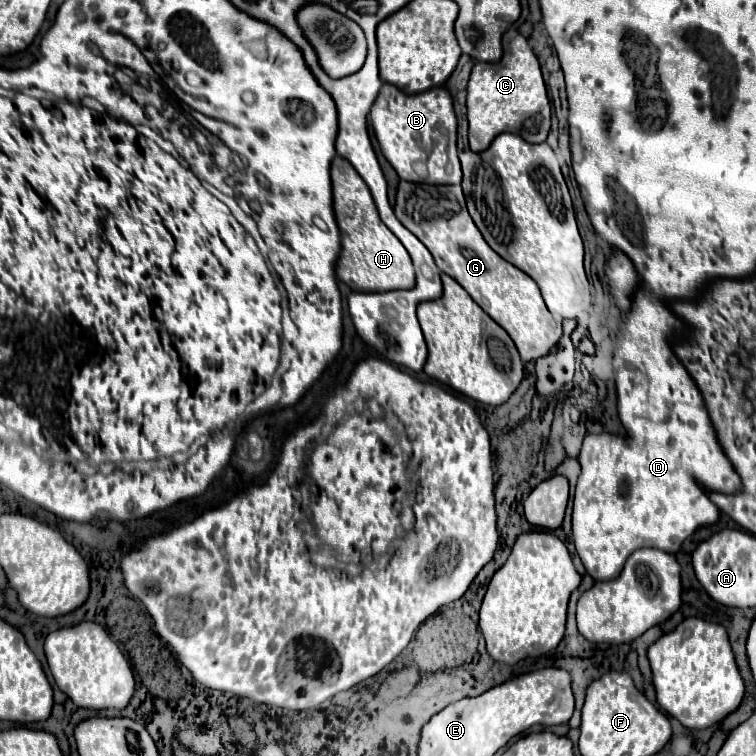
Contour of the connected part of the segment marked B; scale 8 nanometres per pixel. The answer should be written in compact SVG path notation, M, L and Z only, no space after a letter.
M383 84L373 108L371 122L377 142L401 180L419 184L461 184L457 158L457 120L451 94L437 86L421 94L405 94L397 86Z

